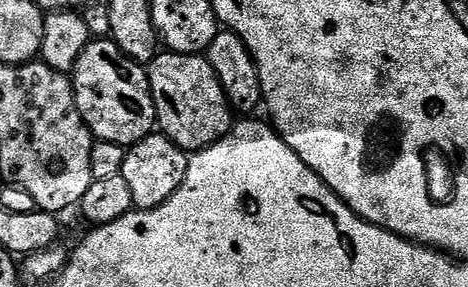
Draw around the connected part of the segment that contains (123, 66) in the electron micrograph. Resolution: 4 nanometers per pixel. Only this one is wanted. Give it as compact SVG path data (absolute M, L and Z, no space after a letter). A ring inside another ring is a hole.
M94 38L90 41L71 78L77 108L100 142L128 149L154 134L159 122L149 72L142 64L127 57L112 38Z

